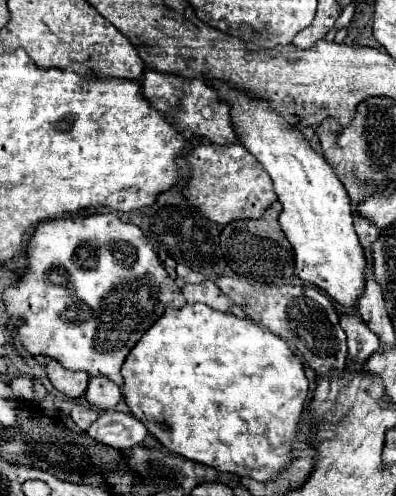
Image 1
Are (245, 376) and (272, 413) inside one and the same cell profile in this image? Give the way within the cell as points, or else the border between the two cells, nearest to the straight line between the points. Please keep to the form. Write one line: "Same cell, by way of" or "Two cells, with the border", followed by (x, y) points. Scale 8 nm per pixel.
Same cell, by way of (256, 398)

